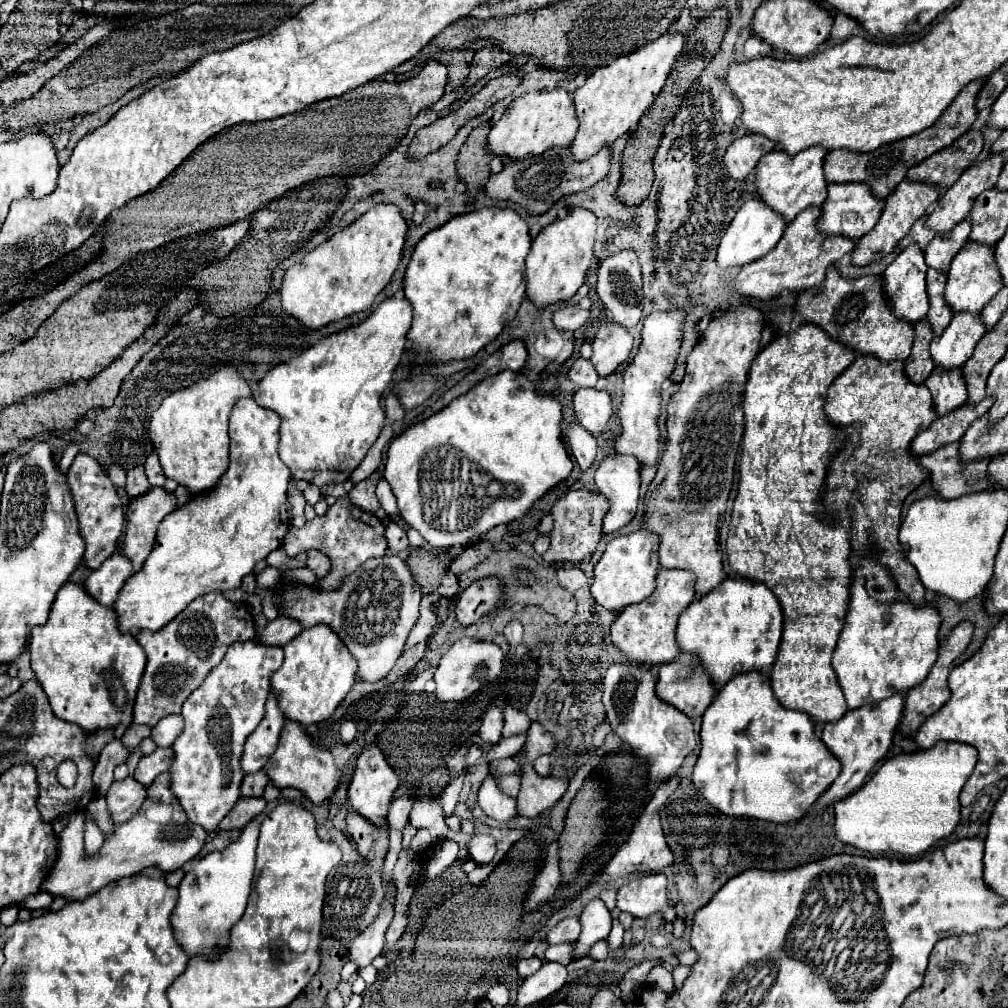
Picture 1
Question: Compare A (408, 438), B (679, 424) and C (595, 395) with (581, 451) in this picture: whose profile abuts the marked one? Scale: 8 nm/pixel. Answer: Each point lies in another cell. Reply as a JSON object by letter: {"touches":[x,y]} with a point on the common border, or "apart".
{"A":{"touches":[568,449]},"B":"apart","C":{"touches":[586,429]}}

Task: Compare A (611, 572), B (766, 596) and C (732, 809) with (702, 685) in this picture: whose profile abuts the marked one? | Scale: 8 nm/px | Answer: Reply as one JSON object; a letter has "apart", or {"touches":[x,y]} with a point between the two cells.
{"A":"apart","B":{"touches":[702,666]},"C":{"touches":[710,703]}}

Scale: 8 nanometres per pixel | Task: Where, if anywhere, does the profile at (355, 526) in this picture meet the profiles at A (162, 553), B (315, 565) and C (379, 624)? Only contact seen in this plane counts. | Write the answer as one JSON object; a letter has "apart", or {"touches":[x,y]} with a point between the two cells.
{"A":{"touches":[284,536]},"B":{"touches":[327,557]},"C":{"touches":[350,573]}}

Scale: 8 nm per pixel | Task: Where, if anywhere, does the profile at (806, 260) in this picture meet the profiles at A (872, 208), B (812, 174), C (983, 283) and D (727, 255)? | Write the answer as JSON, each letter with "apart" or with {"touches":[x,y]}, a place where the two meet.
{"A":{"touches":[831,233]},"B":{"touches":[803,210]},"C":"apart","D":{"touches":[768,251]}}

